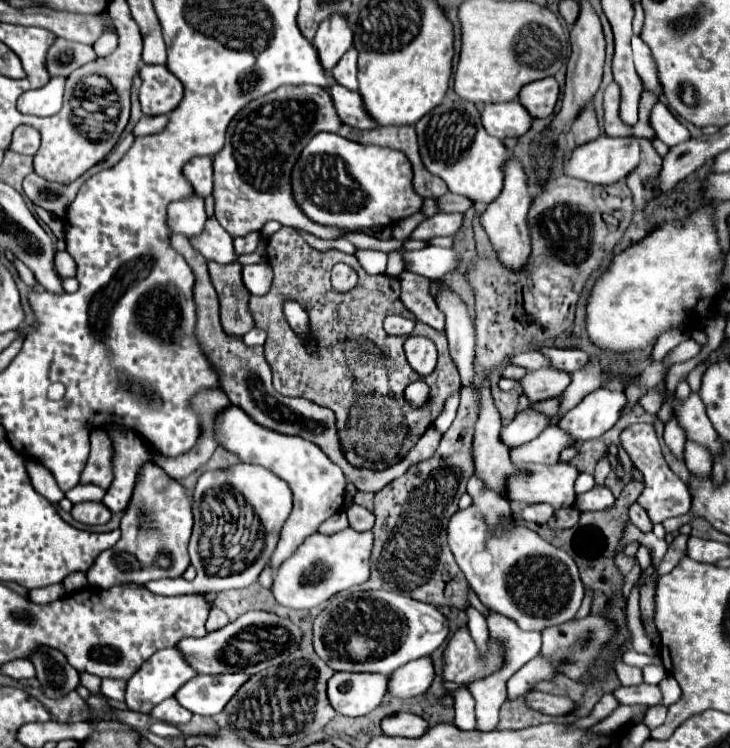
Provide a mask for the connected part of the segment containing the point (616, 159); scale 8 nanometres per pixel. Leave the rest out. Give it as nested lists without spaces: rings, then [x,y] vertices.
[[[599,136],[585,146],[577,146],[567,154],[565,174],[571,178],[581,178],[591,184],[613,184],[625,180],[625,176],[639,164],[639,144],[633,138],[611,138]]]

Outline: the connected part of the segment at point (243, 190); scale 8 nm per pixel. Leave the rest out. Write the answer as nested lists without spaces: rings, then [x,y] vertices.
[[[281,86],[275,92],[249,102],[241,114],[233,118],[227,128],[223,150],[213,158],[213,198],[215,218],[233,236],[245,236],[253,230],[261,230],[267,220],[277,220],[283,226],[303,228],[319,238],[339,238],[341,230],[311,222],[297,208],[291,196],[289,174],[305,144],[317,132],[333,132],[359,144],[385,146],[403,152],[413,166],[413,188],[423,199],[443,196],[447,192],[445,182],[421,168],[417,152],[417,136],[413,126],[387,126],[373,130],[355,130],[345,126],[331,102],[331,96],[321,86]]]

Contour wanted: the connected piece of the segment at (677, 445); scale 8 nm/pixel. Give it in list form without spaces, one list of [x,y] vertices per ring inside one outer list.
[[[671,416],[669,422],[665,424],[665,442],[671,448],[671,452],[683,460],[683,444],[685,444],[685,430],[677,426],[677,416]]]

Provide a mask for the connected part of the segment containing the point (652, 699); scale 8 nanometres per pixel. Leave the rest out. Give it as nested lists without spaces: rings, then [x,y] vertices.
[[[639,684],[639,686],[631,686],[625,688],[621,686],[619,690],[613,692],[613,696],[619,700],[619,704],[647,704],[647,706],[655,706],[663,700],[663,692],[659,686],[651,686],[651,684]]]

